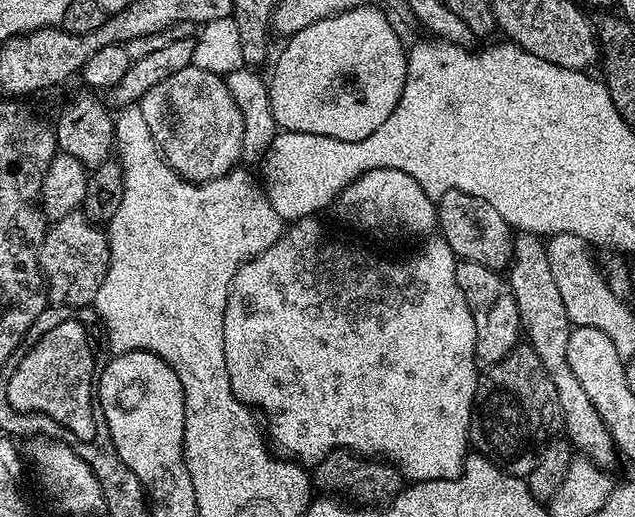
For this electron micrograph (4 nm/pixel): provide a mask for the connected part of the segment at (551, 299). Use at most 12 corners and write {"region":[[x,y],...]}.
{"region":[[519,232],[509,281],[522,337],[541,356],[565,437],[604,468],[615,441],[569,368],[546,241]]}

